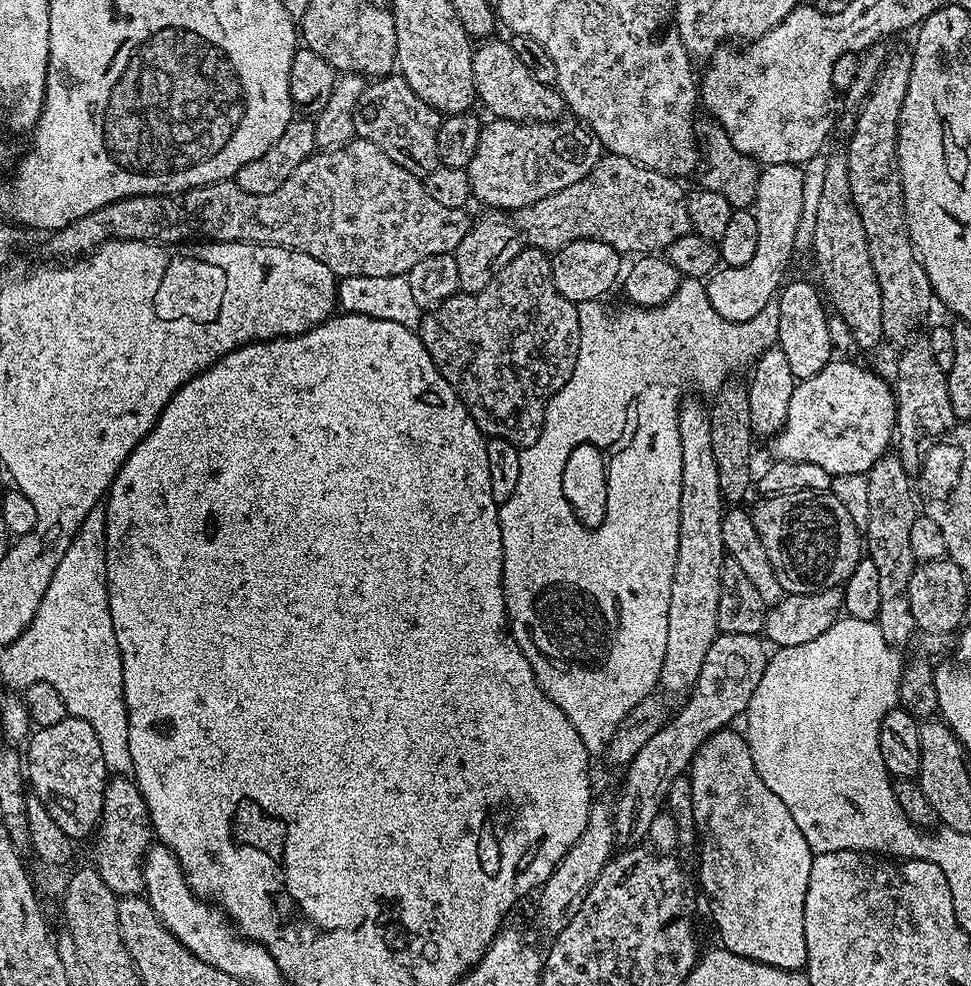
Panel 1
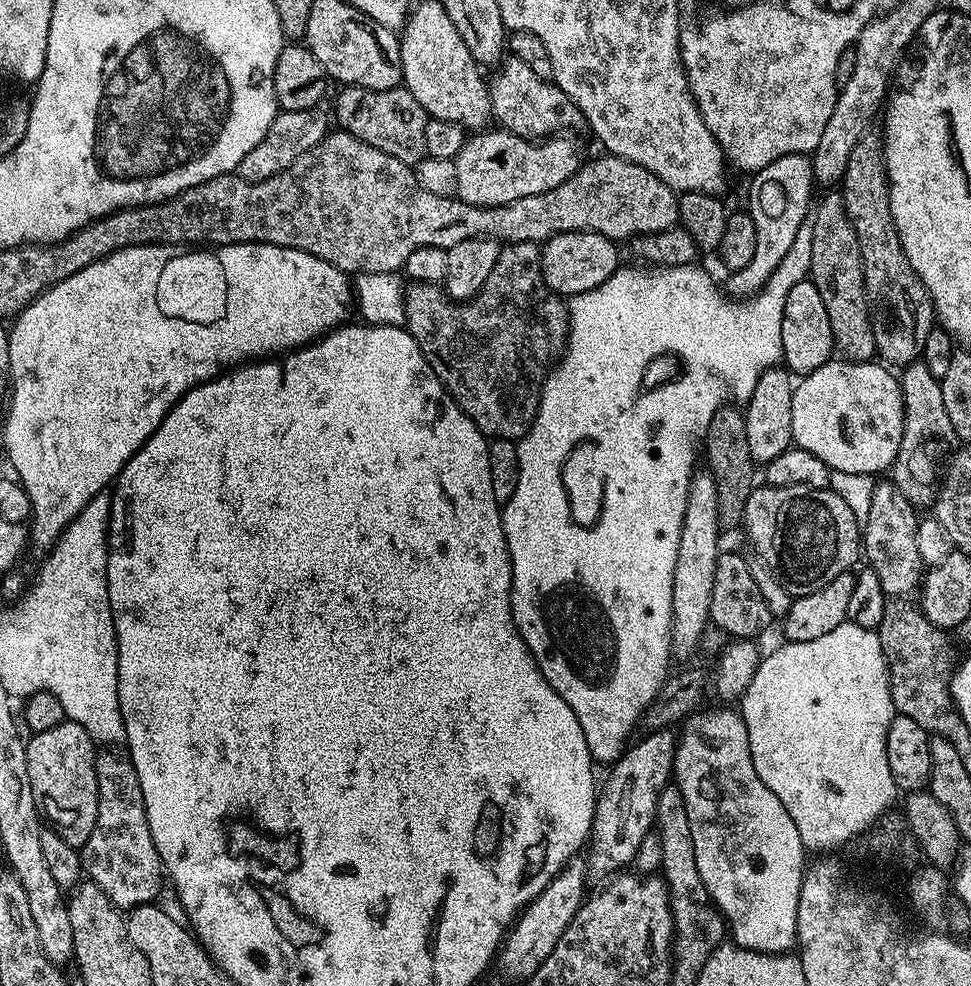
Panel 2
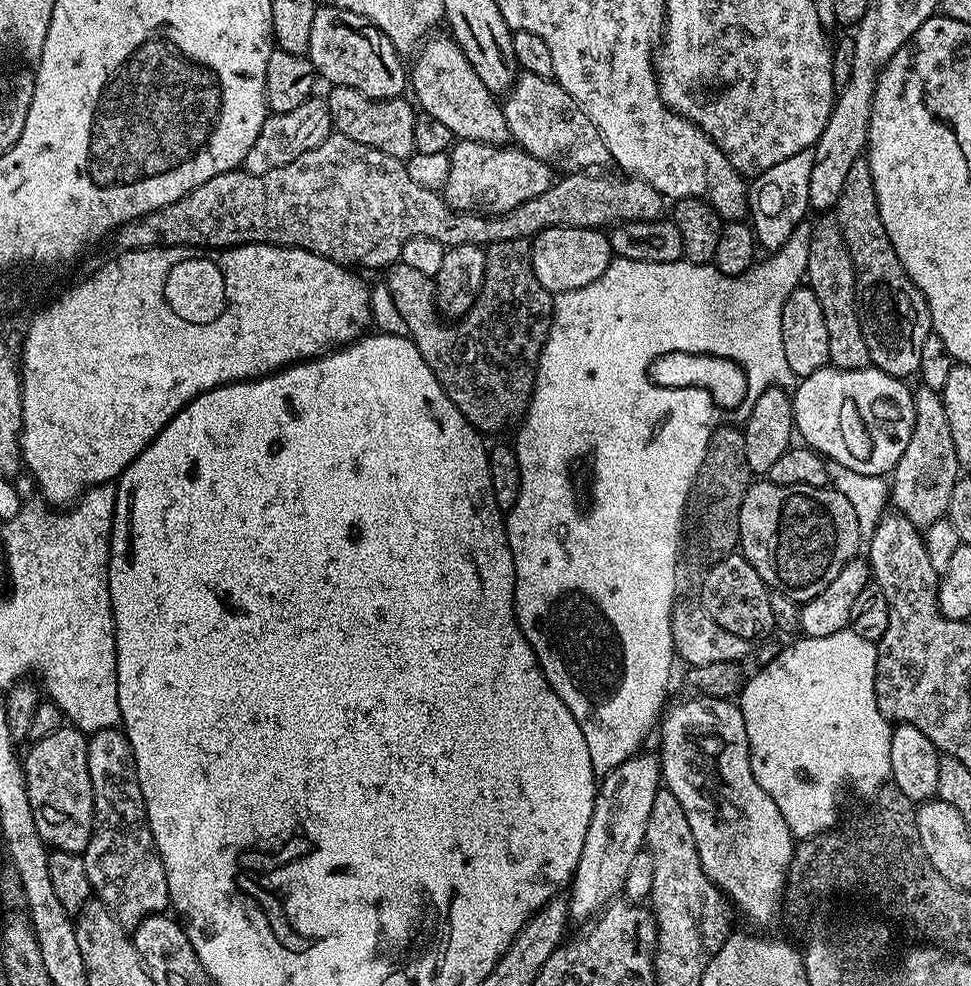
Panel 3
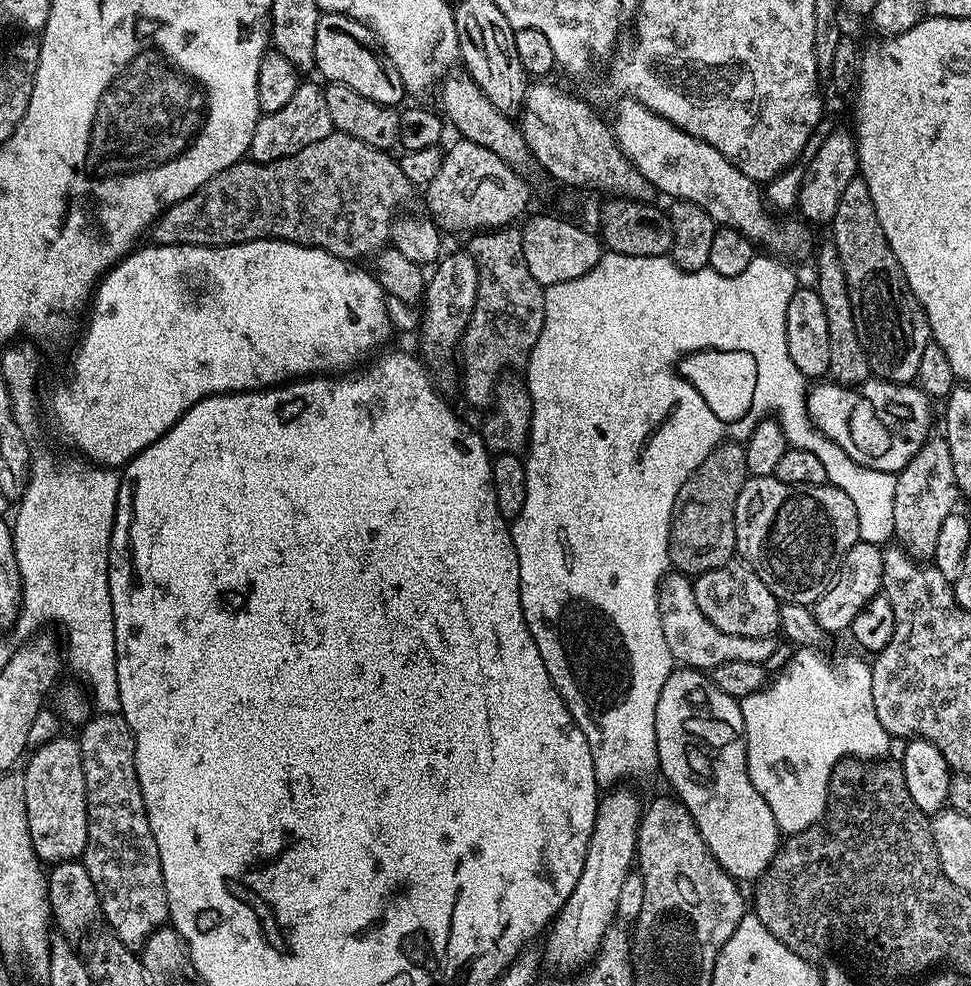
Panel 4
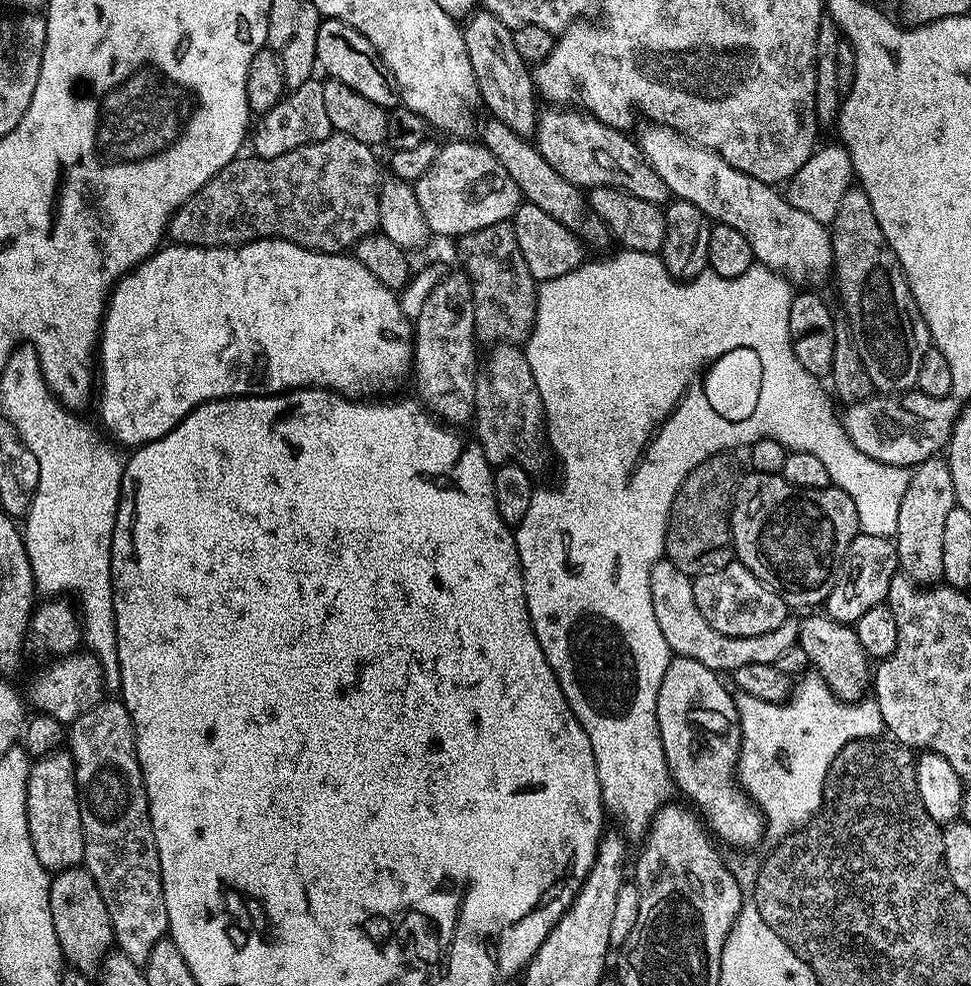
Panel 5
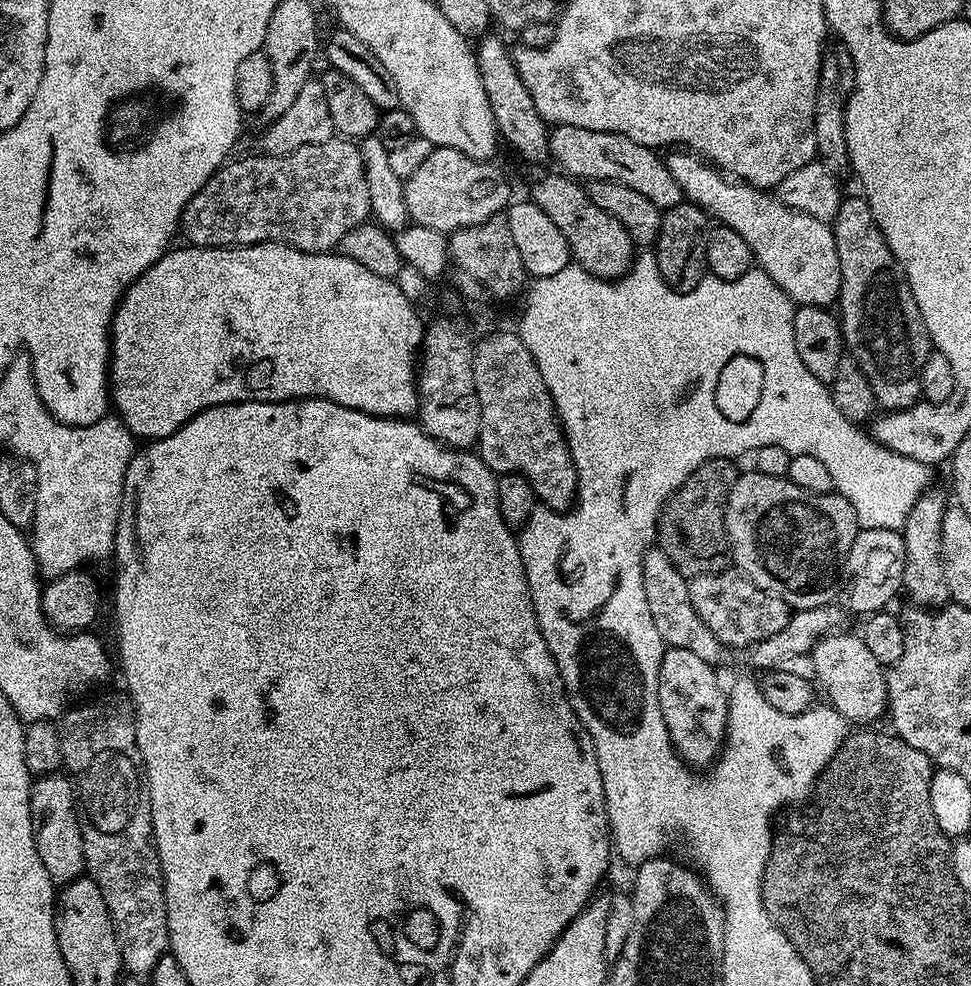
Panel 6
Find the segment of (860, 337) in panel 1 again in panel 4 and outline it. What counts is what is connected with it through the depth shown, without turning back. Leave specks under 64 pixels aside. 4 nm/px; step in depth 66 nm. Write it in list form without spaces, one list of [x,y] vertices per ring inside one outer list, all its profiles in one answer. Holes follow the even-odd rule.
[[[825,242],[816,252],[816,293],[826,306],[826,320],[830,326],[830,366],[828,371],[831,379],[837,384],[855,386],[869,379],[870,369],[866,350],[858,338],[854,310],[848,293],[848,283],[842,262],[838,258],[838,250],[831,242]]]

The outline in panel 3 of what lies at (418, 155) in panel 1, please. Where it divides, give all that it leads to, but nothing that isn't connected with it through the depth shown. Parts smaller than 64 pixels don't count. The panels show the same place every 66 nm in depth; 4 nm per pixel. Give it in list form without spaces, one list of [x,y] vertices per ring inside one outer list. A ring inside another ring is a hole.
[[[341,84],[329,87],[327,90],[329,92],[326,93],[326,99],[328,101],[328,109],[330,110],[330,118],[332,119],[332,127],[335,131],[340,132],[346,138],[354,138],[354,142],[362,142],[362,146],[370,146],[374,150],[382,150],[382,154],[390,154],[394,158],[398,158],[403,161],[407,161],[408,157],[416,151],[416,147],[414,146],[414,118],[418,115],[418,112],[411,103],[409,103],[410,105],[407,104],[407,99],[397,98],[394,100],[375,100],[366,94],[362,94],[358,90],[354,90],[350,86],[342,86]]]

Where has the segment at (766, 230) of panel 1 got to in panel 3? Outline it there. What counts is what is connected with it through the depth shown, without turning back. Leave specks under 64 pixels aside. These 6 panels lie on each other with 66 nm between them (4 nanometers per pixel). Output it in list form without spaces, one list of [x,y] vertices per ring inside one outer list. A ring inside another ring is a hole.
[[[814,146],[800,150],[791,158],[764,171],[755,177],[749,187],[748,205],[750,222],[756,234],[757,243],[768,252],[783,249],[796,227],[810,210],[810,177],[814,168]]]

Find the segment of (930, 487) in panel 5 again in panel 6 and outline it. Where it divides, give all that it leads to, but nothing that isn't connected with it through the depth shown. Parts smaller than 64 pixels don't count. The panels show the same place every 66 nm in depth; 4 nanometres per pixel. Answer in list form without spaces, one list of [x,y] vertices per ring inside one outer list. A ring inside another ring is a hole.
[[[929,491],[921,496],[910,510],[906,518],[902,535],[906,546],[906,562],[904,563],[903,591],[908,591],[911,602],[917,608],[935,610],[947,603],[948,583],[946,582],[946,570],[944,569],[944,555],[942,554],[942,518],[946,501],[940,492]]]

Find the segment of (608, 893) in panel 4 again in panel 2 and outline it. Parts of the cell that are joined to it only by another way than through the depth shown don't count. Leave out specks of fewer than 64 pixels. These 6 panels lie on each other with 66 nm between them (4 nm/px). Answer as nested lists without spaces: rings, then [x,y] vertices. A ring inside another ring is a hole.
[[[649,731],[645,740],[640,740],[623,752],[620,759],[611,765],[612,777],[603,781],[596,798],[596,818],[592,821],[592,854],[588,857],[589,871],[616,874],[633,863],[638,854],[638,846],[642,846],[642,838],[653,831],[656,822],[656,807],[662,790],[673,779],[672,762],[676,757],[677,737],[671,731]]]

